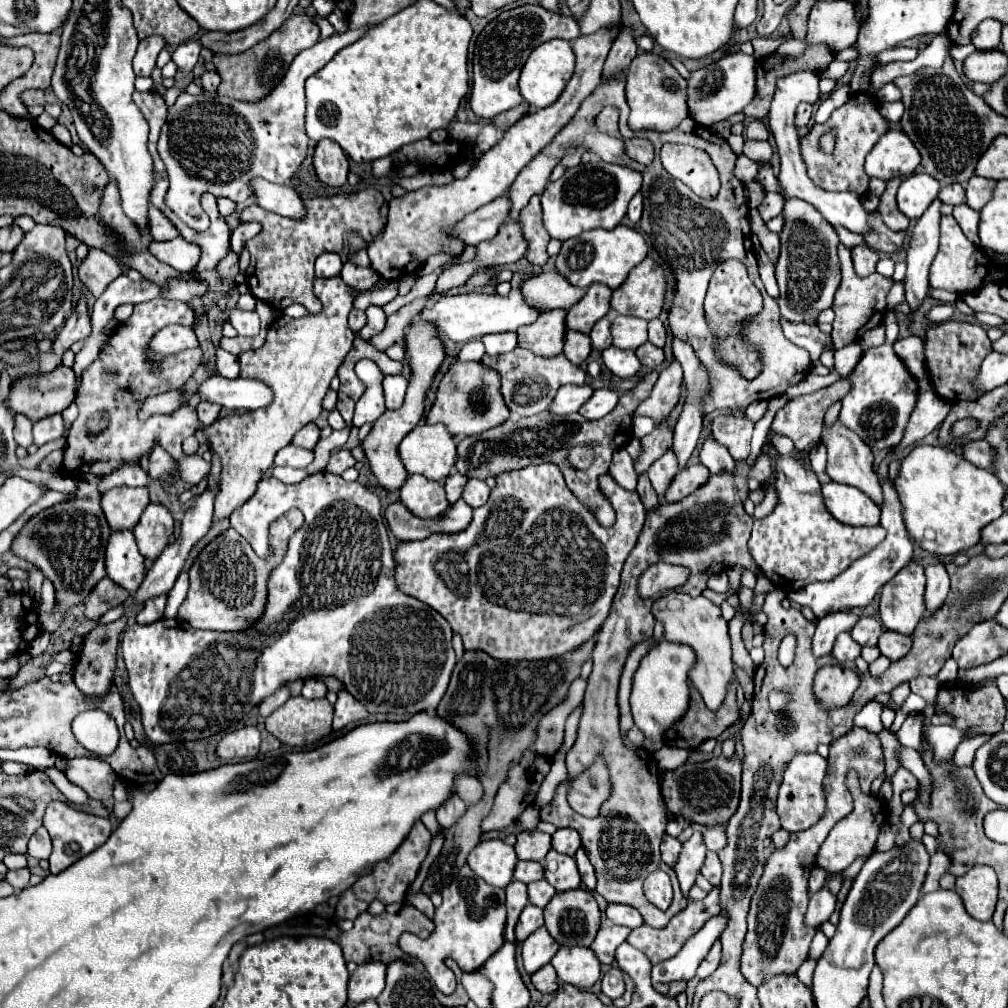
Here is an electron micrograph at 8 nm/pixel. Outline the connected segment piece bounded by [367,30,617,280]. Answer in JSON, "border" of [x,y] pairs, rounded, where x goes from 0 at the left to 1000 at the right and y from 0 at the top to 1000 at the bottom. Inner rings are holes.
{"border":[[[594,30],[590,34],[572,38],[568,42],[572,65],[568,77],[561,85],[561,91],[553,97],[551,103],[531,109],[511,121],[505,131],[501,131],[501,135],[487,149],[483,149],[475,157],[475,161],[469,163],[463,177],[449,179],[449,183],[443,185],[420,185],[416,188],[402,190],[400,194],[386,200],[382,228],[364,246],[368,264],[380,278],[396,278],[402,272],[404,264],[416,266],[426,258],[426,254],[432,254],[436,250],[455,254],[461,248],[461,240],[455,236],[445,236],[443,228],[457,220],[463,212],[489,200],[493,194],[499,194],[507,187],[517,167],[521,167],[557,131],[557,127],[564,123],[584,91],[594,85],[598,62],[606,50],[610,34],[612,30]]]}

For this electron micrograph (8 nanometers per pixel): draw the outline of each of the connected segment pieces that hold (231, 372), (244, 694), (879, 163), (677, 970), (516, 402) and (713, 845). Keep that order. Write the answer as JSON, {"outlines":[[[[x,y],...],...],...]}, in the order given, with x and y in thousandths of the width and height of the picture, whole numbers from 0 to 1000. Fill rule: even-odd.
{"outlines":[[[[215,345],[213,351],[213,361],[215,361],[215,371],[221,375],[235,375],[237,373],[237,359],[231,351],[223,349],[221,345]]],[[[314,468],[305,472],[301,478],[297,480],[281,480],[275,474],[267,472],[261,474],[255,480],[253,490],[239,502],[235,504],[227,516],[229,522],[249,538],[252,548],[256,553],[267,556],[269,544],[267,540],[267,521],[269,521],[275,514],[289,506],[289,504],[297,504],[303,512],[303,520],[299,522],[299,526],[295,526],[291,530],[291,534],[287,536],[287,546],[283,556],[279,558],[279,562],[275,562],[271,565],[271,571],[267,575],[267,599],[263,605],[263,611],[247,625],[243,627],[235,627],[235,629],[227,629],[227,627],[205,627],[205,625],[193,625],[189,623],[186,617],[180,615],[156,615],[152,619],[132,619],[130,623],[124,625],[122,629],[122,655],[128,667],[128,683],[132,687],[132,692],[136,694],[138,702],[140,702],[140,714],[142,714],[142,722],[146,732],[152,738],[164,738],[164,736],[182,736],[182,734],[201,734],[207,732],[219,724],[225,724],[225,718],[239,714],[251,700],[255,700],[263,690],[271,688],[273,683],[277,683],[279,679],[291,677],[295,673],[307,673],[307,671],[334,671],[342,683],[362,698],[362,702],[366,706],[388,706],[388,708],[414,708],[418,704],[432,704],[434,698],[438,696],[441,683],[445,679],[445,671],[447,665],[451,661],[451,645],[447,641],[447,623],[445,617],[432,607],[430,603],[426,603],[422,597],[404,591],[402,587],[396,585],[394,577],[392,577],[392,556],[390,556],[390,546],[384,534],[384,524],[380,522],[380,514],[378,514],[378,500],[376,494],[366,488],[362,482],[358,482],[356,478],[344,478],[338,472],[330,472],[326,468]]],[[[884,127],[874,139],[866,145],[858,159],[858,171],[864,177],[874,177],[878,181],[900,175],[908,171],[914,155],[906,141],[892,127]]],[[[713,905],[705,909],[664,952],[650,956],[646,962],[646,974],[668,974],[668,972],[686,972],[693,954],[701,948],[707,935],[717,927],[723,909]]],[[[515,343],[507,349],[503,349],[501,353],[483,353],[481,351],[477,359],[497,371],[497,391],[499,391],[501,401],[505,403],[509,415],[531,413],[531,411],[543,407],[543,403],[547,401],[555,383],[559,383],[559,381],[576,383],[576,381],[580,381],[580,375],[582,375],[582,371],[574,363],[566,361],[559,351],[541,355],[541,353],[533,353],[525,347],[519,347]]],[[[705,821],[705,823],[699,823],[697,829],[699,829],[699,839],[705,845],[713,845],[721,839],[721,827],[717,823],[707,823]]]]}

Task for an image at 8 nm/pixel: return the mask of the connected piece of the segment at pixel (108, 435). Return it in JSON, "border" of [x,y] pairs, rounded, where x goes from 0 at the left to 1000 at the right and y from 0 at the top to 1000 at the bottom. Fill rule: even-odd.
{"border":[[[152,296],[152,298],[140,300],[140,302],[136,302],[136,304],[132,306],[132,312],[128,313],[128,317],[120,319],[120,321],[118,321],[118,327],[114,327],[114,329],[112,329],[112,333],[110,333],[110,339],[108,339],[108,343],[104,343],[104,345],[100,347],[100,351],[96,353],[96,357],[94,357],[94,359],[92,359],[92,361],[90,361],[90,363],[88,363],[88,365],[84,367],[84,375],[82,375],[82,381],[80,381],[80,387],[78,387],[78,395],[76,395],[76,401],[78,401],[78,413],[76,413],[76,417],[72,419],[72,423],[70,423],[70,429],[68,429],[68,433],[66,433],[66,448],[74,448],[74,450],[78,450],[78,452],[82,454],[82,458],[84,458],[84,460],[88,460],[88,468],[92,468],[92,470],[96,470],[96,472],[104,472],[104,470],[108,470],[108,468],[112,468],[112,466],[116,466],[116,464],[120,464],[120,462],[124,462],[124,460],[134,460],[134,458],[138,458],[142,450],[146,450],[146,448],[148,448],[148,446],[150,446],[150,444],[152,444],[154,440],[158,440],[158,442],[162,442],[162,444],[164,444],[164,446],[166,446],[166,448],[168,448],[168,450],[170,450],[170,452],[172,452],[174,456],[178,456],[178,458],[180,458],[180,472],[182,472],[182,476],[184,476],[184,478],[188,478],[188,480],[197,480],[197,478],[199,478],[201,474],[205,474],[205,472],[207,472],[207,468],[209,468],[209,458],[203,458],[201,454],[189,454],[189,452],[184,452],[184,450],[182,450],[182,446],[180,446],[180,438],[182,438],[182,435],[186,435],[186,433],[189,433],[189,431],[193,431],[193,427],[195,427],[195,425],[199,423],[199,419],[197,419],[197,415],[195,415],[195,409],[193,409],[193,407],[176,407],[176,409],[172,409],[172,411],[162,411],[162,413],[152,413],[152,415],[148,415],[146,419],[136,419],[136,407],[138,407],[138,403],[140,403],[140,399],[142,399],[142,395],[144,395],[144,393],[150,393],[150,391],[160,391],[160,389],[168,389],[168,387],[176,387],[176,385],[180,385],[180,383],[182,383],[182,381],[184,381],[184,379],[186,379],[186,377],[188,377],[188,375],[191,373],[191,369],[193,369],[193,367],[195,367],[195,365],[197,365],[197,363],[201,361],[201,357],[203,357],[203,355],[201,355],[201,347],[199,347],[199,345],[193,345],[193,347],[184,347],[184,349],[180,349],[180,351],[176,351],[176,353],[168,353],[168,355],[154,355],[154,353],[146,353],[146,351],[144,351],[144,343],[146,343],[146,339],[148,339],[148,337],[152,335],[154,327],[160,327],[162,323],[168,323],[168,321],[180,321],[180,323],[191,323],[191,317],[193,317],[193,312],[191,312],[191,308],[189,308],[189,306],[186,304],[186,302],[182,302],[182,300],[176,300],[176,298],[164,298],[164,296]],[[130,373],[138,373],[138,375],[140,375],[140,379],[136,381],[136,387],[134,387],[134,389],[130,389],[130,385],[128,385],[128,383],[130,383]],[[98,409],[104,409],[104,411],[106,411],[106,415],[108,415],[108,421],[106,421],[106,425],[104,425],[102,429],[98,429],[98,431],[90,431],[90,429],[86,427],[86,423],[84,423],[84,421],[86,421],[88,413],[92,413],[92,411],[98,411]]]}

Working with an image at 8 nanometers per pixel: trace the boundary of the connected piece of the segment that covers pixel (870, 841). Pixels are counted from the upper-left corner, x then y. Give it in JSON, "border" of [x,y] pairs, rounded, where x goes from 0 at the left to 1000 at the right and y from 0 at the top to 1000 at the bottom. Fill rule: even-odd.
{"border":[[[844,766],[842,772],[840,772],[840,780],[844,782],[846,786],[846,792],[848,792],[848,802],[842,810],[838,810],[836,813],[832,813],[826,823],[822,825],[820,833],[814,837],[811,849],[809,849],[809,857],[816,863],[820,863],[822,867],[830,867],[834,863],[838,863],[842,857],[846,857],[850,851],[854,849],[862,849],[864,845],[868,845],[868,835],[870,835],[870,825],[872,825],[872,819],[876,813],[880,813],[880,798],[876,798],[874,794],[866,792],[866,790],[858,790],[852,786],[852,780],[850,780],[850,768]]]}

